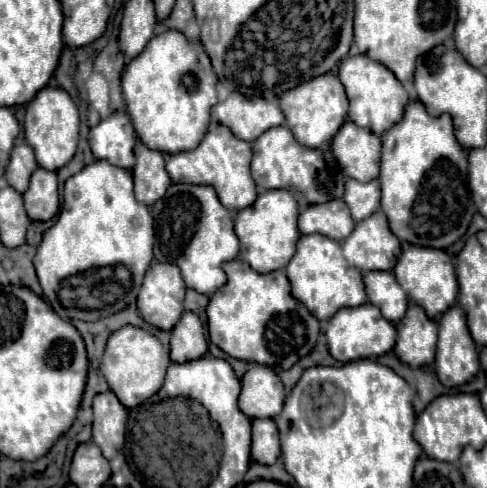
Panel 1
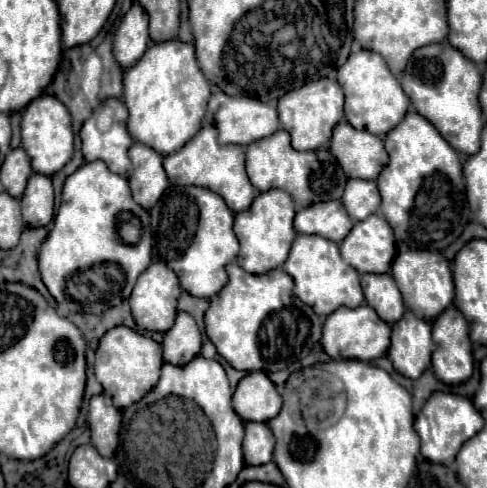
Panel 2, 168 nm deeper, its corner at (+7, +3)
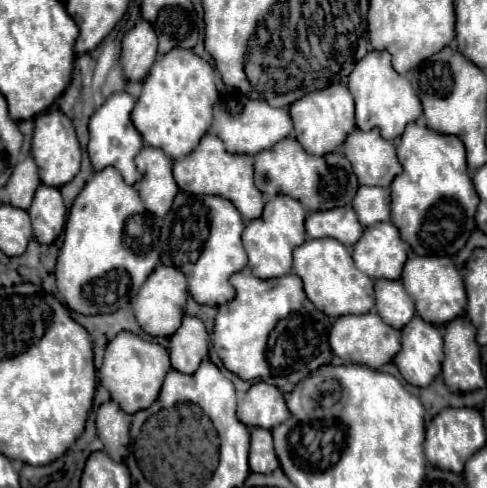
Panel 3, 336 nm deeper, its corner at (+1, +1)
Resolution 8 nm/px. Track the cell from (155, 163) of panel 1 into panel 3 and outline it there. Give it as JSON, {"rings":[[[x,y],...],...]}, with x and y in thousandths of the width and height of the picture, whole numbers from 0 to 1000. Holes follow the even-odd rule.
{"rings":[[[298,299],[277,324],[285,352],[294,357],[290,373],[281,373],[281,393],[298,418],[298,426],[335,447],[368,393],[363,373],[355,369],[355,328],[339,320],[335,307]]]}

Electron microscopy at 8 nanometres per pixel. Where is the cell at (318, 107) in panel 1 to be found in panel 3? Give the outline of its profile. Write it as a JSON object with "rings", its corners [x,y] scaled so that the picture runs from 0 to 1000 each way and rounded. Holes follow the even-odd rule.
{"rings":[[[684,172],[680,180],[663,180],[614,201],[606,213],[598,213],[593,238],[606,258],[606,283],[639,320],[667,320],[688,311],[708,291],[713,275],[729,266],[725,197],[708,172]]]}

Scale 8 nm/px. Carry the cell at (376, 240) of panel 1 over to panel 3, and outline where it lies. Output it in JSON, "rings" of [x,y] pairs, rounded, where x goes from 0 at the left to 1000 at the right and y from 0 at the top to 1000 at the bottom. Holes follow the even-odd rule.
{"rings":[[[786,455],[745,475],[741,492],[725,504],[725,533],[758,570],[819,574],[836,512],[840,504],[828,500],[819,471],[803,455]]]}

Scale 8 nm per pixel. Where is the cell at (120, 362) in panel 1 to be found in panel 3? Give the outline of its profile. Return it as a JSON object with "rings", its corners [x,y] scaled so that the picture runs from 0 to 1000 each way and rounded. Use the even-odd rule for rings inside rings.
{"rings":[[[248,680],[228,697],[228,705],[216,717],[216,738],[203,758],[203,779],[224,799],[232,824],[240,824],[261,848],[277,848],[285,840],[306,836],[322,820],[339,766],[347,758],[351,758],[347,721],[335,709],[302,701],[269,680]]]}

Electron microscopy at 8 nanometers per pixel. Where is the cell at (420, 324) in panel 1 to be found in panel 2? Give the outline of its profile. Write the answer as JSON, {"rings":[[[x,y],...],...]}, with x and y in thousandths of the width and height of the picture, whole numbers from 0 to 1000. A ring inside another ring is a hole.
{"rings":[[[836,635],[828,652],[807,664],[795,730],[815,762],[836,775],[860,775],[864,762],[885,746],[885,721],[885,664]]]}

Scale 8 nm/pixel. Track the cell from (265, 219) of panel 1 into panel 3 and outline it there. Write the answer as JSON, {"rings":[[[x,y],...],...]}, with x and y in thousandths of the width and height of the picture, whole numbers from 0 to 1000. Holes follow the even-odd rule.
{"rings":[[[565,402],[544,418],[540,443],[515,451],[499,475],[499,504],[511,525],[511,549],[528,570],[573,570],[598,557],[598,516],[626,496],[626,426],[598,402]]]}

